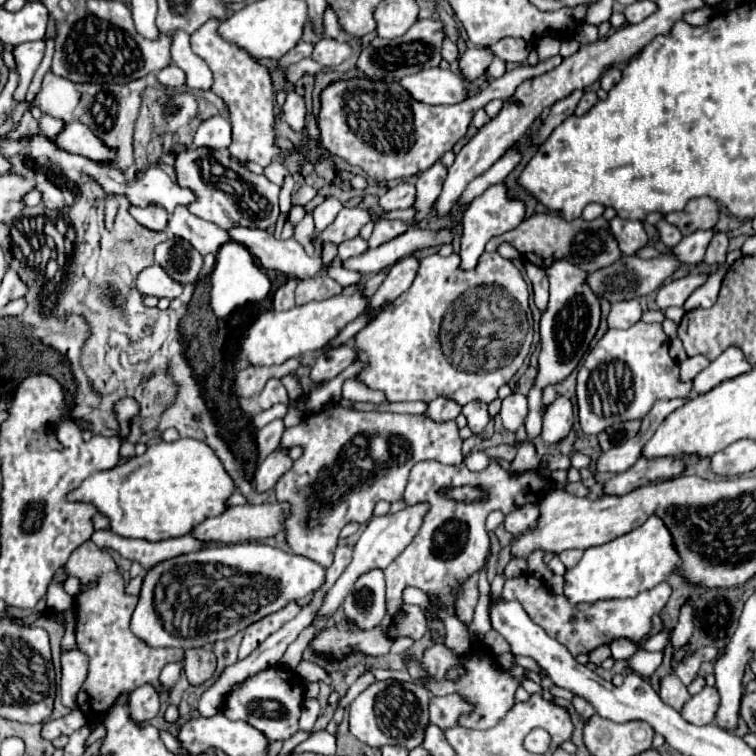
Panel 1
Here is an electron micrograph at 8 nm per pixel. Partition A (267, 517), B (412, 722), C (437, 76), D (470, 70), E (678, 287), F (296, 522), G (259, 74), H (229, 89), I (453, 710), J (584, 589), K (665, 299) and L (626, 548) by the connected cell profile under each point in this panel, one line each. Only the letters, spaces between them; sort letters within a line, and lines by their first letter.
A
B
C
D
E K
F
G H
I
J L

